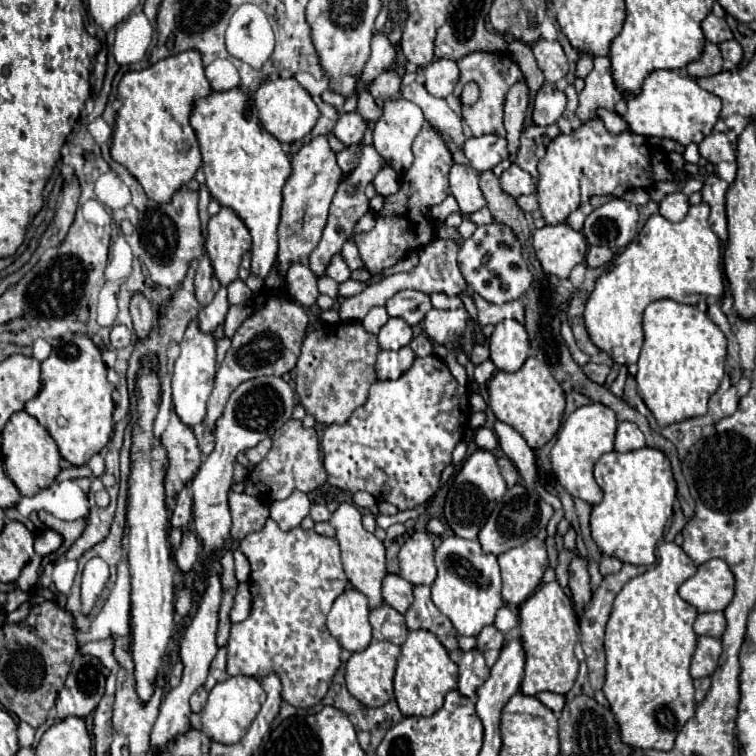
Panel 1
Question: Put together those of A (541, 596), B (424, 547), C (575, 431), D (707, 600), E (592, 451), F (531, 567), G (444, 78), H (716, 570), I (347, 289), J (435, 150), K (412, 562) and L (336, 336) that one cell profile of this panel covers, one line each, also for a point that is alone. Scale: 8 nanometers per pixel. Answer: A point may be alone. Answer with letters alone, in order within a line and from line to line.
A
B K
C E
D H
F
G
I
J
L

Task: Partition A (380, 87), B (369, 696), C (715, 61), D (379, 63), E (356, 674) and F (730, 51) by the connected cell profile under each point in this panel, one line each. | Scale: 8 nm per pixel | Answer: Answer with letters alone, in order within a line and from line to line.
A
B E
C
D
F

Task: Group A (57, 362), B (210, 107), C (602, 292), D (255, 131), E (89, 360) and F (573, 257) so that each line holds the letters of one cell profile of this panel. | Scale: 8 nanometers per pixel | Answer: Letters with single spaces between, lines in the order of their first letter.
A E
B D
C
F

